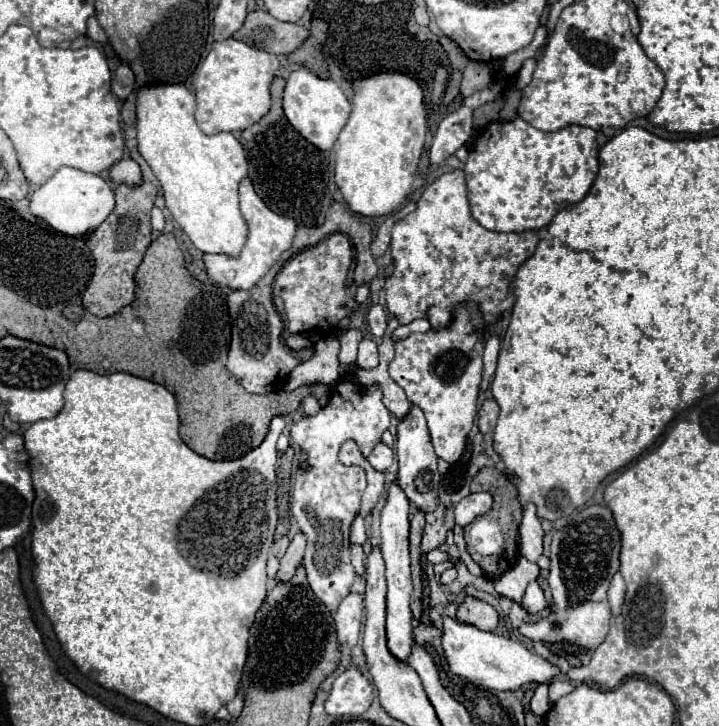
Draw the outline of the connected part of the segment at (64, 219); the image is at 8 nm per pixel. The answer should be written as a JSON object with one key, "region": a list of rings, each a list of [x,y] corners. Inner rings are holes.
{"region":[[[60,167],[56,175],[38,187],[30,197],[30,211],[64,235],[92,233],[114,209],[114,189],[102,175],[86,173],[74,167]]]}

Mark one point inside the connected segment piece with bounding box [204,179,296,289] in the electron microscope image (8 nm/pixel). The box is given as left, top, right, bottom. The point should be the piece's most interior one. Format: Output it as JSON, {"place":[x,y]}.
{"place":[270,235]}

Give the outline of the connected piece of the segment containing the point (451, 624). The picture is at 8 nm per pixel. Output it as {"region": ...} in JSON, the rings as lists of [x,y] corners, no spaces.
{"region":[[[444,617],[442,647],[452,673],[466,677],[474,685],[490,691],[512,691],[512,689],[520,689],[526,683],[548,685],[554,681],[556,675],[560,675],[560,669],[554,663],[532,653],[520,641],[496,635],[496,633],[480,631],[474,625],[464,625],[452,617]]]}

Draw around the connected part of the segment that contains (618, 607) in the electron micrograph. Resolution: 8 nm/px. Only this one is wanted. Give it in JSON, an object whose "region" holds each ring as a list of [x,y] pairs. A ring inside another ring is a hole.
{"region":[[[616,573],[614,579],[612,579],[612,583],[610,583],[610,589],[608,589],[608,599],[610,599],[610,605],[612,605],[612,613],[614,615],[620,615],[620,611],[622,611],[624,593],[626,593],[624,579],[622,579],[620,573]]]}

